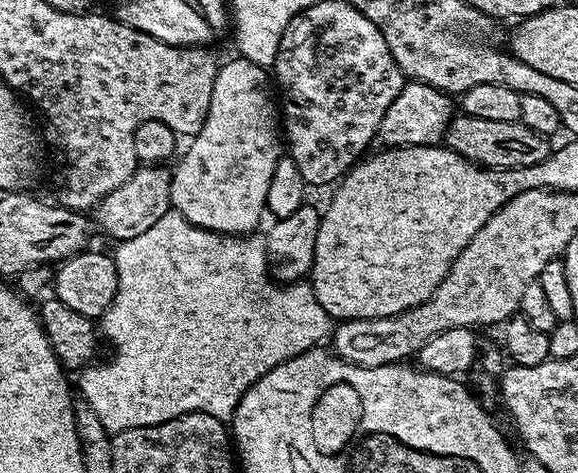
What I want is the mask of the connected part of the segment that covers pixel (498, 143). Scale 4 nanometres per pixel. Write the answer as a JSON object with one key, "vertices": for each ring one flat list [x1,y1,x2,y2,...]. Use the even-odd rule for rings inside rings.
{"vertices":[[456,115,448,124,443,144,485,169,521,169,534,167,548,158,548,141,545,134,526,127,520,120,501,123,495,119,474,119,474,115]]}

